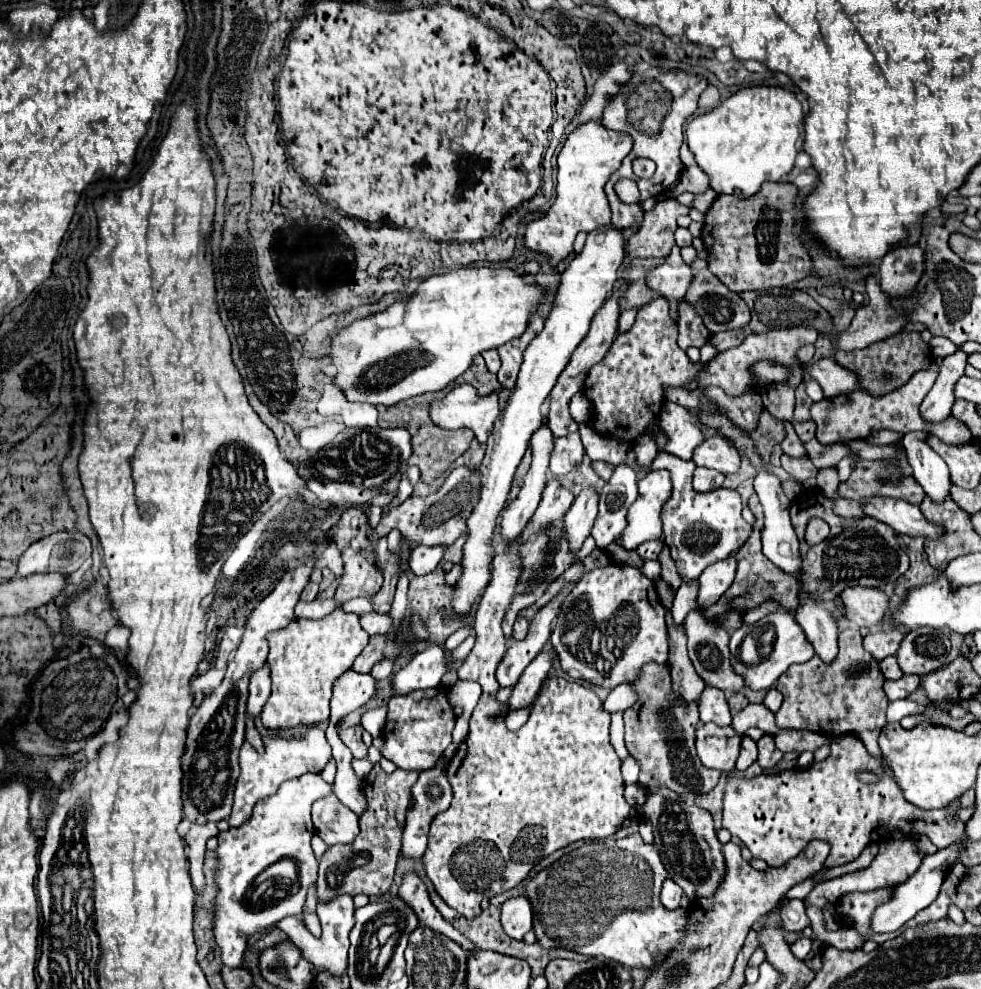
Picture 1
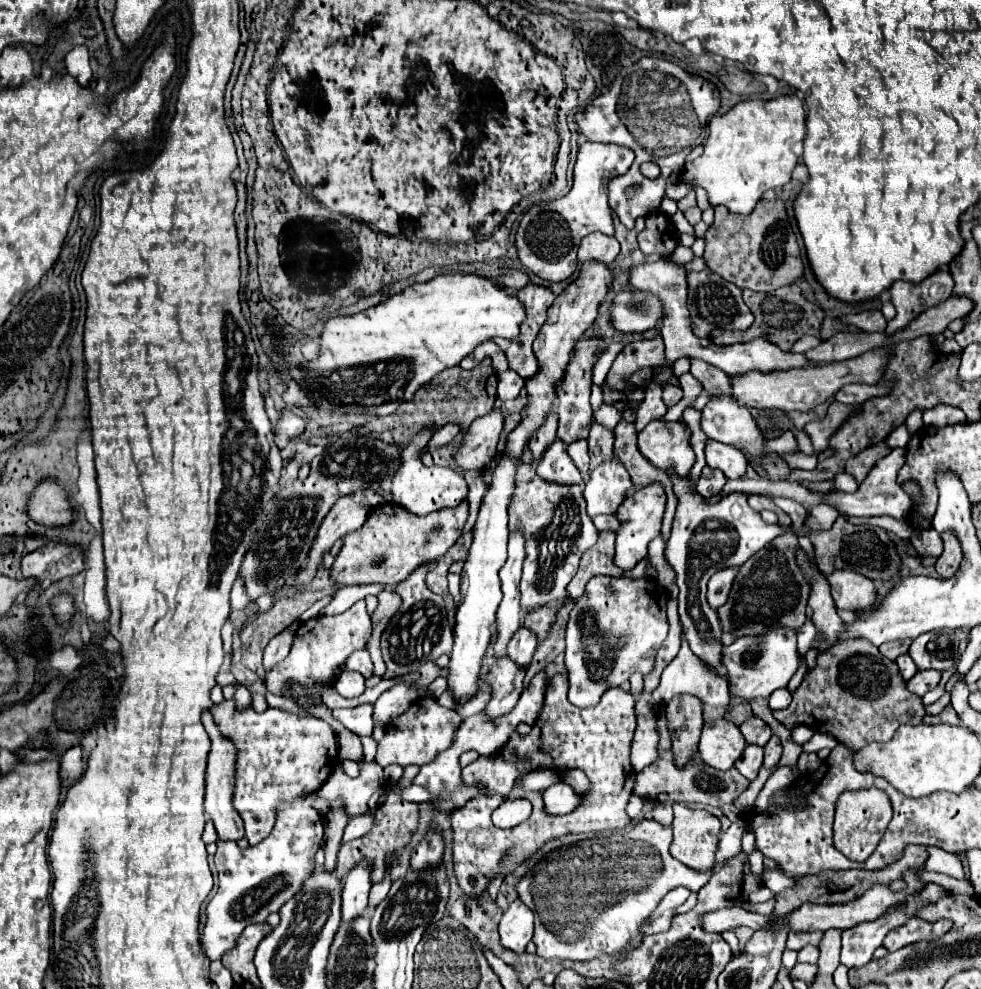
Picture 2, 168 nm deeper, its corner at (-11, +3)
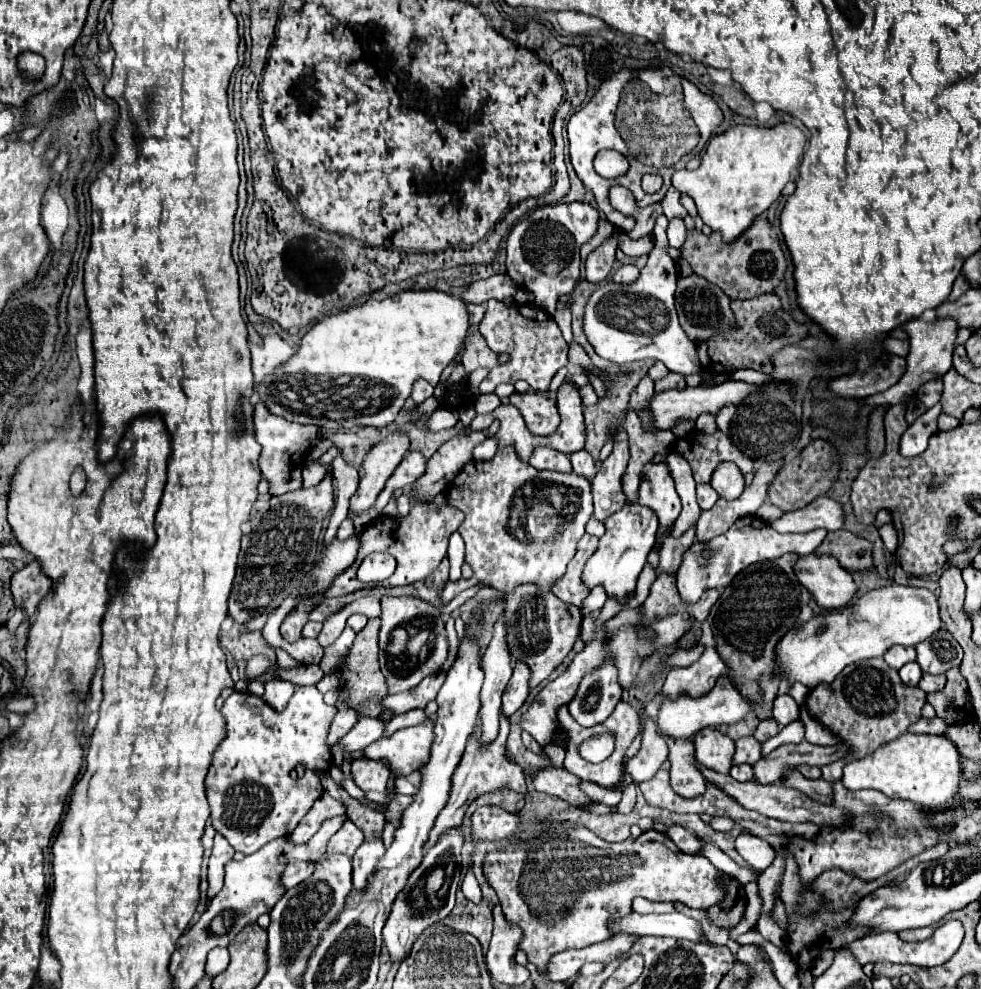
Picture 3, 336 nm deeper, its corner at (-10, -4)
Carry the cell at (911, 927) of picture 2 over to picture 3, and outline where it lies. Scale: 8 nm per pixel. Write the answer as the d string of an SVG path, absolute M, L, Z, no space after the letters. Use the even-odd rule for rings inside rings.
M958 920L946 921L944 925L940 925L932 937L918 941L918 943L908 943L902 941L896 933L872 933L866 935L862 939L856 939L848 945L848 951L852 951L852 955L858 959L858 963L866 965L866 963L876 963L876 961L890 961L890 963L908 963L908 965L916 965L916 967L936 967L946 963L960 947L962 939L964 939L964 927Z

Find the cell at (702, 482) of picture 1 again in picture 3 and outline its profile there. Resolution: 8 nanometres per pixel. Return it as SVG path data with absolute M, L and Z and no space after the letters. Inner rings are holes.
M700 483L700 485L696 487L696 501L698 501L698 505L700 505L702 511L712 509L714 503L716 503L716 499L718 499L718 495L716 495L716 491L712 489L712 485Z

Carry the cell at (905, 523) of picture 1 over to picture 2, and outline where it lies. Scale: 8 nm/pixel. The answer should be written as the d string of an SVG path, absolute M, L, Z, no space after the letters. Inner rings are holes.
M905 448L891 450L887 458L879 460L879 464L875 464L875 468L871 468L871 472L867 474L867 478L863 480L863 484L859 486L859 490L855 494L833 492L833 494L829 494L829 498L825 502L849 516L891 516L897 520L905 518L913 508L913 500L897 484L897 472L903 466L903 460L905 460Z

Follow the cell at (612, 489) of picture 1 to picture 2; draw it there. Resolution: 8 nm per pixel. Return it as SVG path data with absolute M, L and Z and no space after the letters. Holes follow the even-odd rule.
M611 514L611 516L597 516L597 518L593 518L593 522L595 522L597 530L611 530L611 532L617 532L617 528L621 526L617 514Z

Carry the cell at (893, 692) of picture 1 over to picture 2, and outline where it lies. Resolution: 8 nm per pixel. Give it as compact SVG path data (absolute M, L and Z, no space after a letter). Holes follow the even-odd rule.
M919 670L909 682L907 682L907 688L909 692L917 694L917 696L923 696L925 692L933 690L941 680L941 672L937 670Z

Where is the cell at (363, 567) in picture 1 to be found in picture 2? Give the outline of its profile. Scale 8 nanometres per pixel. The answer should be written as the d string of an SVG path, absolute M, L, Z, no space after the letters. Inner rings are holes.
M461 500L455 508L441 508L427 516L415 516L397 504L375 508L363 528L343 538L343 548L331 568L331 578L343 586L383 584L395 586L403 582L419 564L439 560L461 536L469 516L469 502Z

